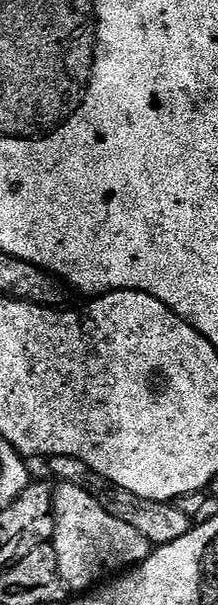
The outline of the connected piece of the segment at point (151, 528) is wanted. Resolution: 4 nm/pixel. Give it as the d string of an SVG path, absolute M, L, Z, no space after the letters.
M57 456L50 459L49 466L51 466L52 474L50 477L56 483L64 482L65 484L75 484L77 488L86 488L89 496L97 499L101 508L105 508L105 512L109 512L109 516L117 516L117 520L125 520L125 524L129 524L129 528L137 528L137 532L141 532L141 536L145 536L145 540L151 543L152 547L164 546L173 540L181 540L181 536L185 536L191 531L192 519L187 519L186 512L179 507L182 505L153 502L145 500L141 496L133 496L133 492L125 492L125 488L105 480L105 476L93 472L84 462L76 458Z

